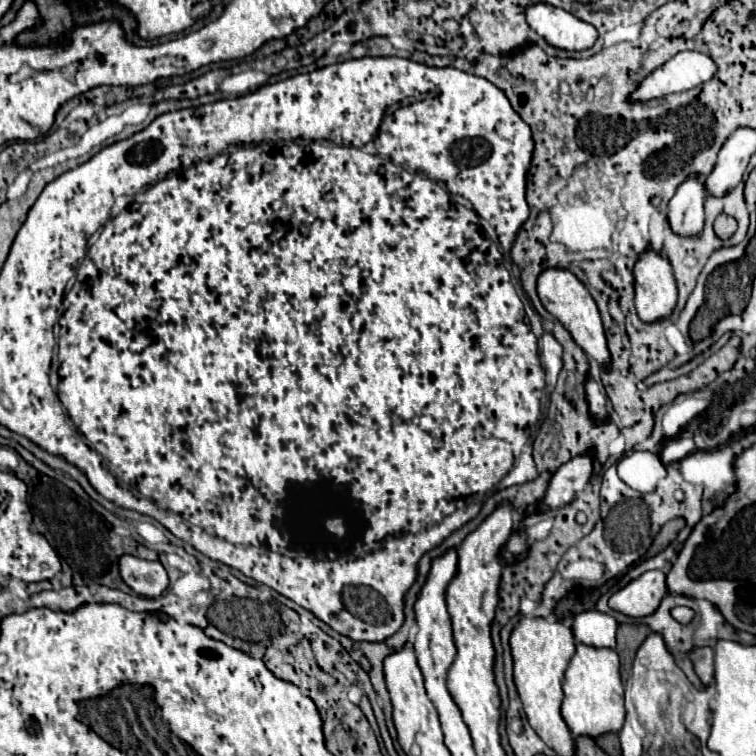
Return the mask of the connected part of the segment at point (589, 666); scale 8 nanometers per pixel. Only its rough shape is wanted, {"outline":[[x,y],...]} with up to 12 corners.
{"outline":[[577,644],[561,714],[573,736],[619,732],[619,656]]}

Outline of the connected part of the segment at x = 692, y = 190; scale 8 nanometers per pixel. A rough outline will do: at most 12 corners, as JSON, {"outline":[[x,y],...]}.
{"outline":[[697,176],[677,188],[667,206],[675,234],[703,232],[705,196]]}

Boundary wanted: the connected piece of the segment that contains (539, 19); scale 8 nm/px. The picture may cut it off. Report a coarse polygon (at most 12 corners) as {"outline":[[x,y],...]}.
{"outline":[[549,4],[527,22],[561,50],[587,50],[595,26]]}

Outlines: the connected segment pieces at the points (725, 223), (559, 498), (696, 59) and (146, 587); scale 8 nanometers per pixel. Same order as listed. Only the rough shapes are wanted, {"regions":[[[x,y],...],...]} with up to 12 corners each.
{"regions":[[[727,214],[717,216],[715,234],[723,242],[735,234],[737,220]],[[591,456],[563,464],[541,500],[555,510],[591,484]],[[679,52],[629,94],[647,102],[711,80],[715,62]],[[123,556],[119,570],[139,596],[157,598],[169,586],[161,562]]]}

